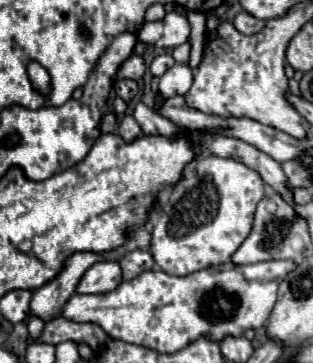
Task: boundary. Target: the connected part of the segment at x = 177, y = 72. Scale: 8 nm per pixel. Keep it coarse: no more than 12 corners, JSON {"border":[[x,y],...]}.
{"border":[[175,64],[161,76],[165,98],[183,96],[191,88],[193,68]]}

